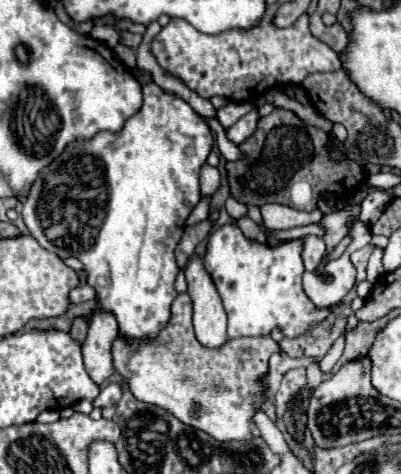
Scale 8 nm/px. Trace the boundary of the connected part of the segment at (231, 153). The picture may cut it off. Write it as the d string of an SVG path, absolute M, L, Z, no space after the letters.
M215 118L209 120L209 126L211 126L211 130L217 134L217 146L219 146L221 154L225 156L225 160L231 160L231 162L241 160L241 158L243 158L243 152L239 150L237 144L231 144L231 140L227 140L227 134L225 134L225 130L221 128L219 120L215 120Z

